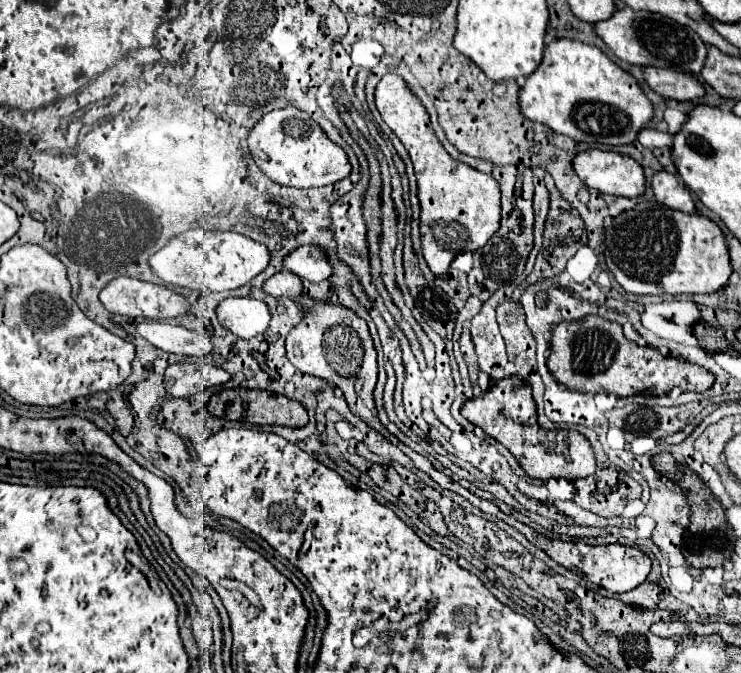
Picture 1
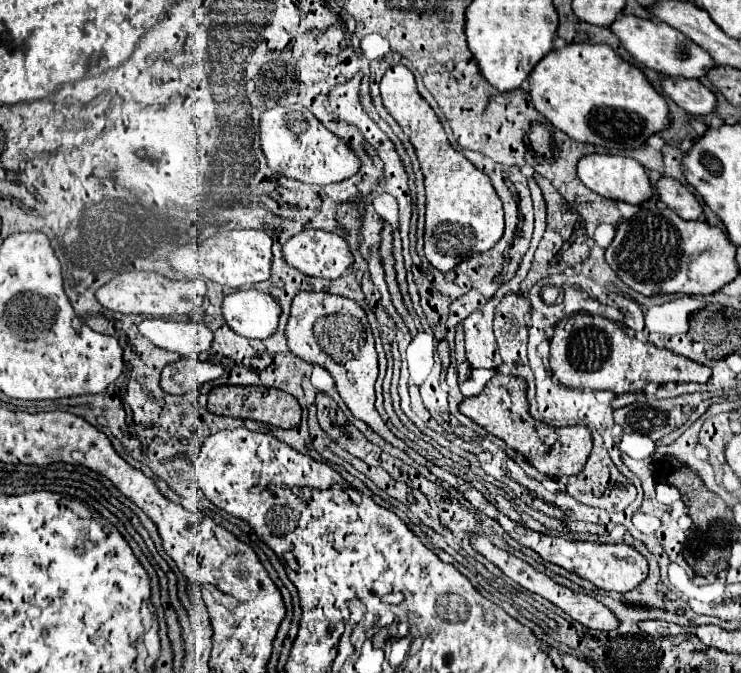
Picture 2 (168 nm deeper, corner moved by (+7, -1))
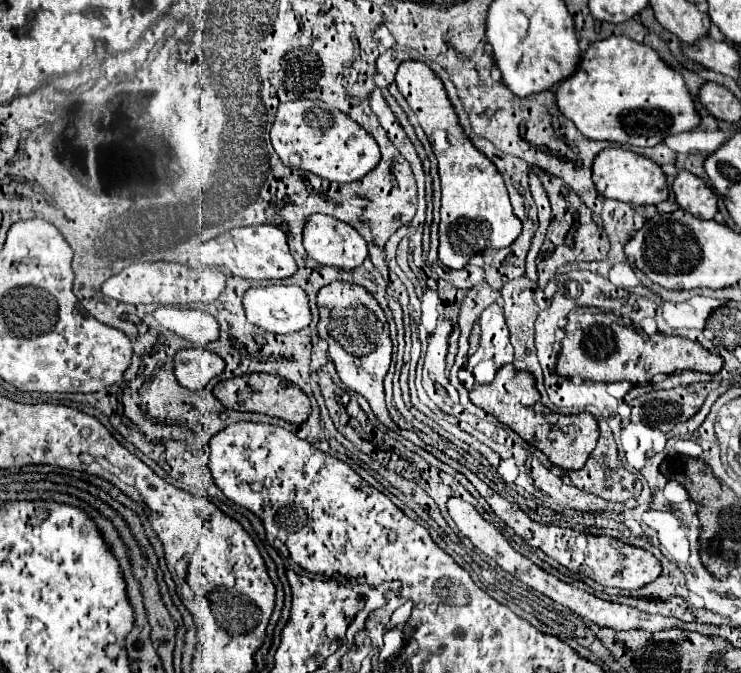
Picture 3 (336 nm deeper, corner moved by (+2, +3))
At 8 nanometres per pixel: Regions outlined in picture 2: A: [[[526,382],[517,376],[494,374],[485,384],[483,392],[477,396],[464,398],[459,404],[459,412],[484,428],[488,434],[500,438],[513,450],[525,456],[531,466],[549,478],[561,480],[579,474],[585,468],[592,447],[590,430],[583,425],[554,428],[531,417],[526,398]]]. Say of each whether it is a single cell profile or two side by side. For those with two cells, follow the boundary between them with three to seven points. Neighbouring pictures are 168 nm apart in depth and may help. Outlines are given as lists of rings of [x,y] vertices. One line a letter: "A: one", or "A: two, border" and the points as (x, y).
A: one

